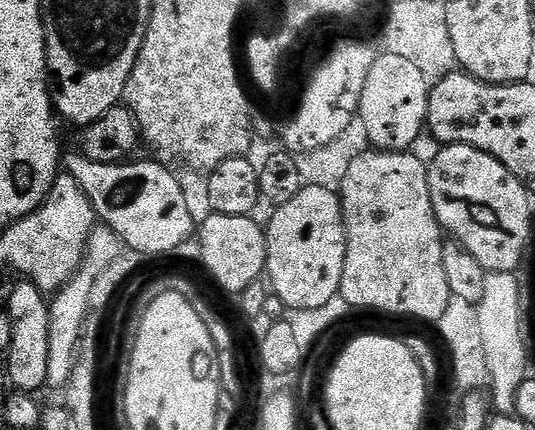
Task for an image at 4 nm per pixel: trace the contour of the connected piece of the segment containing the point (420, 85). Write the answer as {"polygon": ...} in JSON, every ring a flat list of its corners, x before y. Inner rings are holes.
{"polygon":[[386,52,378,54,363,85,358,111,358,117,365,122,370,146,381,151,408,152,414,141,424,134,430,90,431,83,410,60]]}

